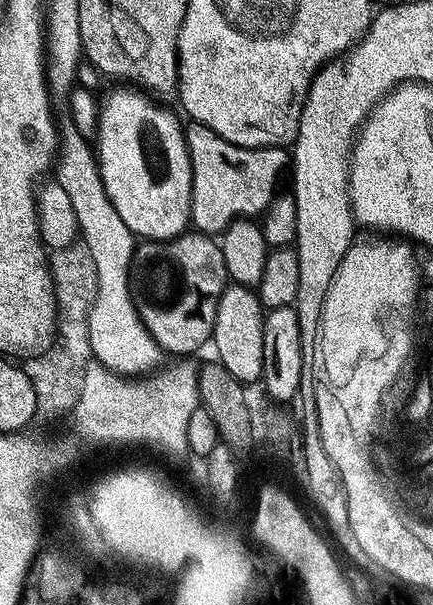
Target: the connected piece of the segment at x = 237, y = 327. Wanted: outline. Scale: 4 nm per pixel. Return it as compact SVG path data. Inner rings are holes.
M227 285L220 296L220 304L216 308L212 347L218 353L217 361L237 382L249 384L258 382L262 377L262 361L264 360L264 328L262 319L264 307L257 293L248 286Z

